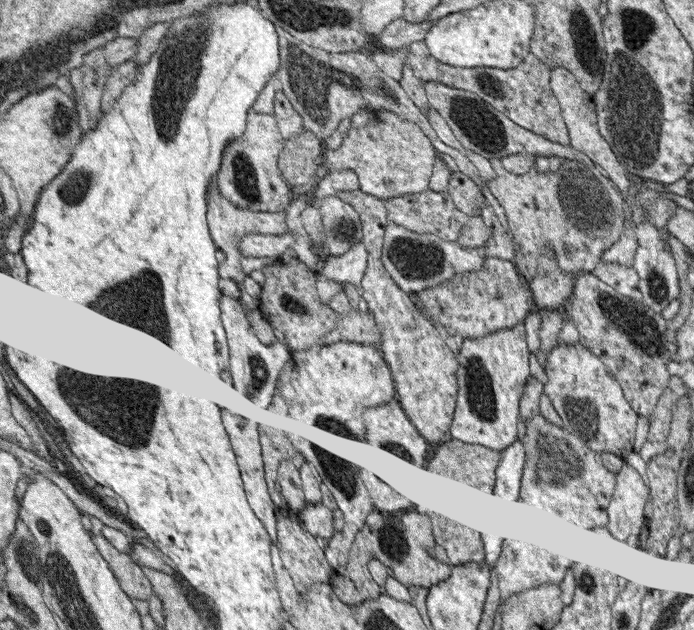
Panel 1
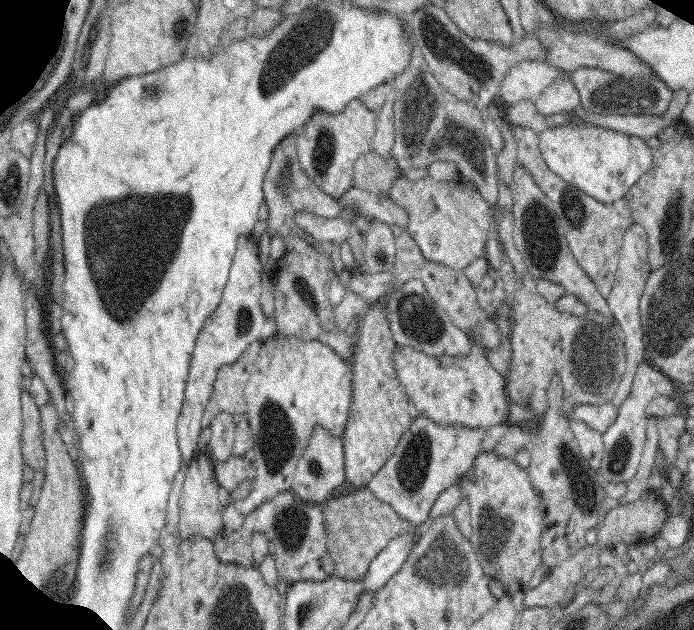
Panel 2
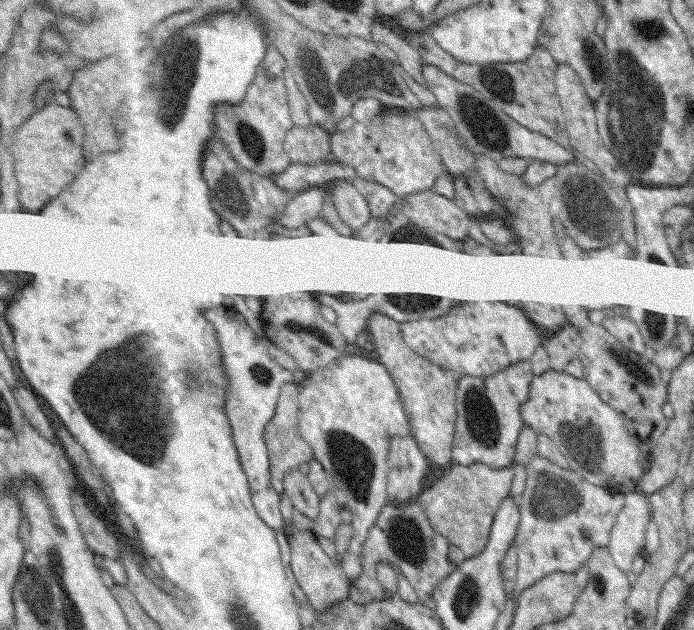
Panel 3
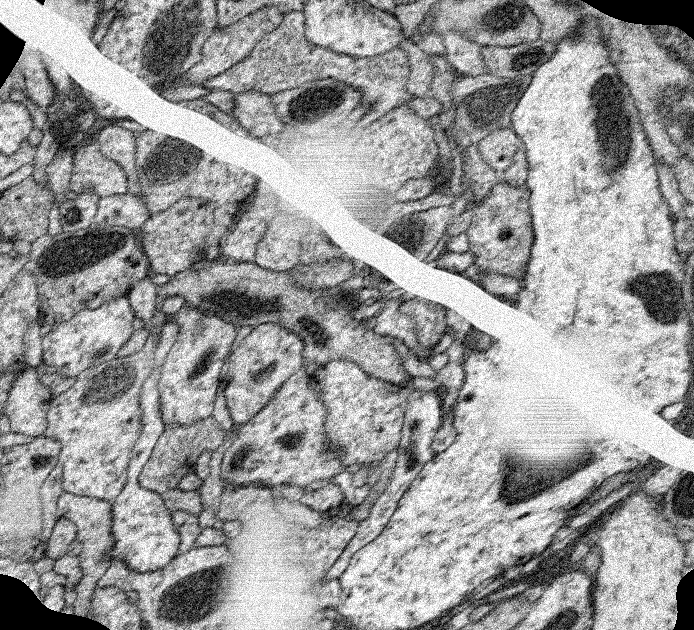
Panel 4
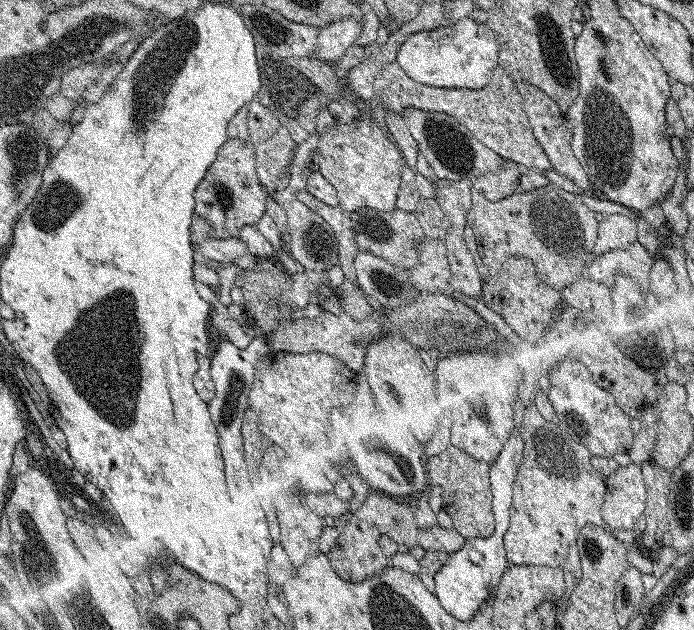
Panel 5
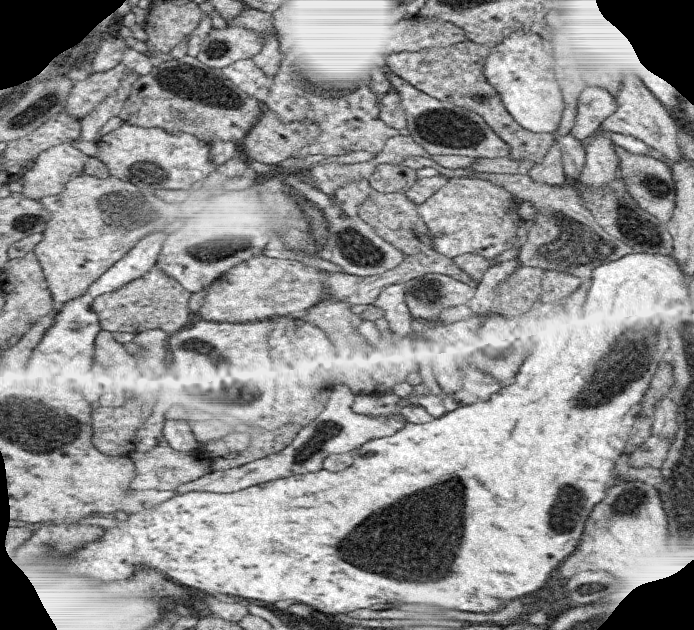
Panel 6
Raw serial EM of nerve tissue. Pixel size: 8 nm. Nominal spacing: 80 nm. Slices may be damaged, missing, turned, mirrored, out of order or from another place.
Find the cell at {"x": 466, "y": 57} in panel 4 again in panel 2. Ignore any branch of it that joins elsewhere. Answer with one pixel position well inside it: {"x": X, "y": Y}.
{"x": 528, "y": 81}

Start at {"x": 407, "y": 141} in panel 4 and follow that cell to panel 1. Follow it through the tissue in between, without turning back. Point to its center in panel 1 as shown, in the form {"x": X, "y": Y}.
{"x": 403, "y": 165}

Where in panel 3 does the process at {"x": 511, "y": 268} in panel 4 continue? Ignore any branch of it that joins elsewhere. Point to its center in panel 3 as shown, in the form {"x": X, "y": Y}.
{"x": 255, "y": 130}

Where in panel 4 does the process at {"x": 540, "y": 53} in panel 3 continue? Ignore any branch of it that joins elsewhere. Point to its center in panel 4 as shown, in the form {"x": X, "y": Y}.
{"x": 285, "y": 59}

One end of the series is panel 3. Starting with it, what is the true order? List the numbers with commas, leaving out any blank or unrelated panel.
3, 2, 1, 6, 5, 4

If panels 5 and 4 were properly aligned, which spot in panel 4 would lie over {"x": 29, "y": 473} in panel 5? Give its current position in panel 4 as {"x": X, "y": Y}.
{"x": 575, "y": 574}

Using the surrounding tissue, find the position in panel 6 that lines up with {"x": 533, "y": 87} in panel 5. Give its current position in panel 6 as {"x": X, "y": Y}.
{"x": 465, "y": 30}

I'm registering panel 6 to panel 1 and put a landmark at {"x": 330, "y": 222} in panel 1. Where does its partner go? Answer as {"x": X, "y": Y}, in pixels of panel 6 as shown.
{"x": 437, "y": 295}

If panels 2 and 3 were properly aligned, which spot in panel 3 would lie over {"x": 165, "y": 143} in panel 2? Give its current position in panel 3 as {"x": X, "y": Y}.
{"x": 103, "y": 289}

